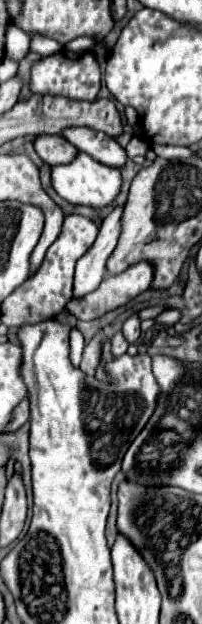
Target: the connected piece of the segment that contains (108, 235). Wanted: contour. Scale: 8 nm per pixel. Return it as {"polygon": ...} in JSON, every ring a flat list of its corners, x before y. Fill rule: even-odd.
{"polygon":[[115,207,105,219,99,229,99,235,95,243,89,247,89,251,77,261,77,271,75,271,75,289,73,297,85,297,97,285,103,281,107,275,105,263,109,255,115,251,117,239,121,235,121,213,123,207]]}

